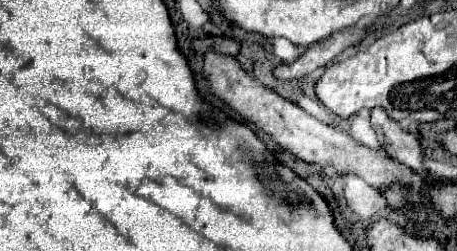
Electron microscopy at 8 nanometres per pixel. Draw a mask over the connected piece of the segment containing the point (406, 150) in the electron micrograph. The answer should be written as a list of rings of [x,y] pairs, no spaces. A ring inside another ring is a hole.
[[[381,107],[371,111],[371,127],[375,129],[379,145],[387,151],[387,155],[391,155],[399,163],[411,167],[419,175],[425,175],[425,171],[421,167],[423,149],[421,149],[421,145],[413,133],[401,131],[399,123],[393,123],[385,115],[385,111],[381,111]]]

